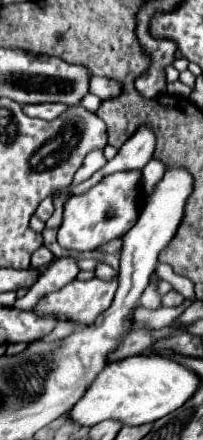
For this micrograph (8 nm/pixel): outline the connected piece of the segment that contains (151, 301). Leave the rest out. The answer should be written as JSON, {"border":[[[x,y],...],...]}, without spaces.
{"border":[[[153,273],[149,279],[149,285],[145,289],[145,297],[141,297],[141,307],[145,307],[145,309],[159,309],[161,307],[161,295],[157,291],[159,281],[161,279],[157,277],[157,273]]]}

